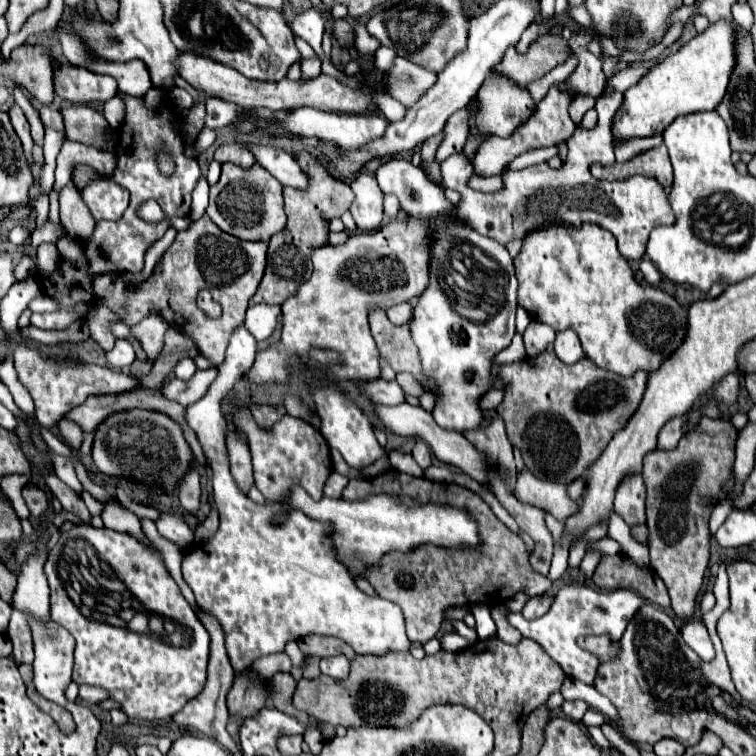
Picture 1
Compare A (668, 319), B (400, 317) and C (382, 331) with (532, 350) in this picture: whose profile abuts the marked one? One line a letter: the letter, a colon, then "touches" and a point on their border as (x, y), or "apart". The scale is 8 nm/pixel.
A: touches (545, 323)
B: apart
C: apart

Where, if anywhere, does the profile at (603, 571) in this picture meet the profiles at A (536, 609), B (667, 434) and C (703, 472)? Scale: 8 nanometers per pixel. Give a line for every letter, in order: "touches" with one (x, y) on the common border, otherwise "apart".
A: apart
B: apart
C: touches (663, 582)

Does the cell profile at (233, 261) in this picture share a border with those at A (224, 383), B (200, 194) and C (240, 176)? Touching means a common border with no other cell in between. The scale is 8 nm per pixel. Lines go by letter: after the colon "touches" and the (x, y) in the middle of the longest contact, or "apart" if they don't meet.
A: touches (228, 344)
B: touches (198, 218)
C: touches (231, 233)

